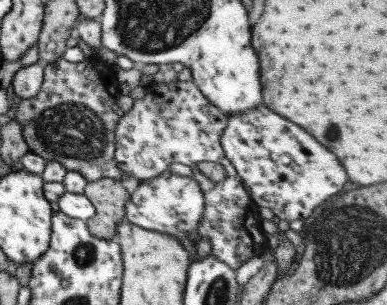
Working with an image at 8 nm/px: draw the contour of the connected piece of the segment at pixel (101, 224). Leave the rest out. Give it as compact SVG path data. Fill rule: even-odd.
M102 178L88 182L84 195L95 207L95 214L85 221L89 232L94 237L112 240L118 224L125 221L125 207L131 194L120 180Z

